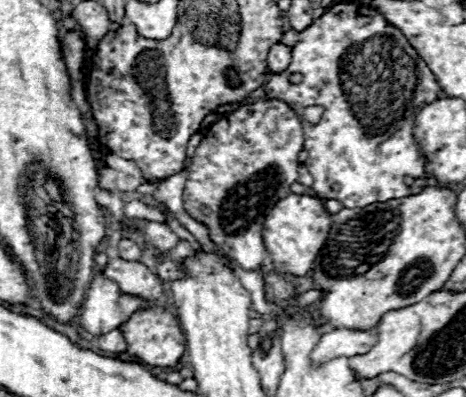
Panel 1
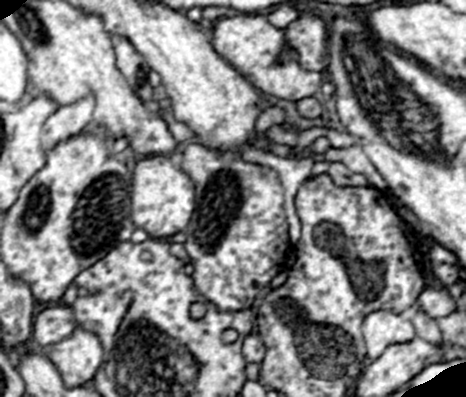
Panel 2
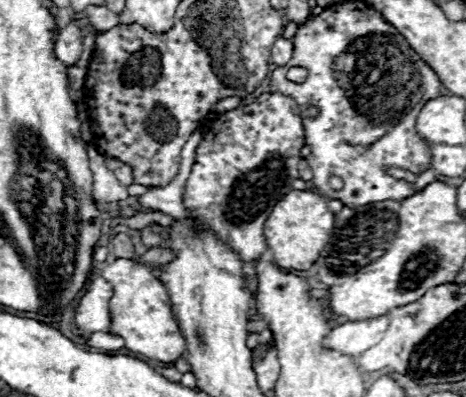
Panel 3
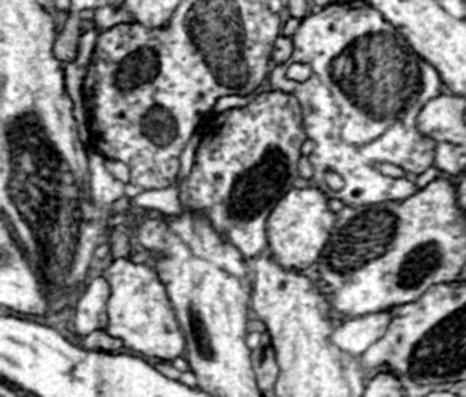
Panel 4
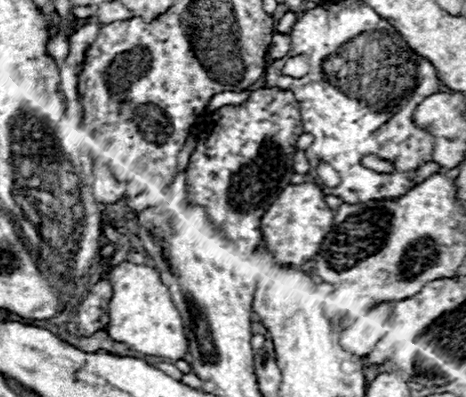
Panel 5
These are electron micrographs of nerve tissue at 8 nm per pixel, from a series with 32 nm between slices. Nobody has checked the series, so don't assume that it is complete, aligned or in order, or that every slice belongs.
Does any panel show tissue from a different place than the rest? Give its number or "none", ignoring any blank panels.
none

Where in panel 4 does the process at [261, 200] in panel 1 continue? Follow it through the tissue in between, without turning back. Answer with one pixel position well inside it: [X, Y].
[249, 156]

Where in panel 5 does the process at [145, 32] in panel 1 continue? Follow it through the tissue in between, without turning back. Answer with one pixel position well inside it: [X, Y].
[146, 2]

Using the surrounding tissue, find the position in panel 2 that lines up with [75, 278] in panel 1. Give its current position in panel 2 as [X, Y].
[341, 59]

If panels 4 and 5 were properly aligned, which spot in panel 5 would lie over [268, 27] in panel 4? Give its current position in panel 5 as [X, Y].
[264, 24]

